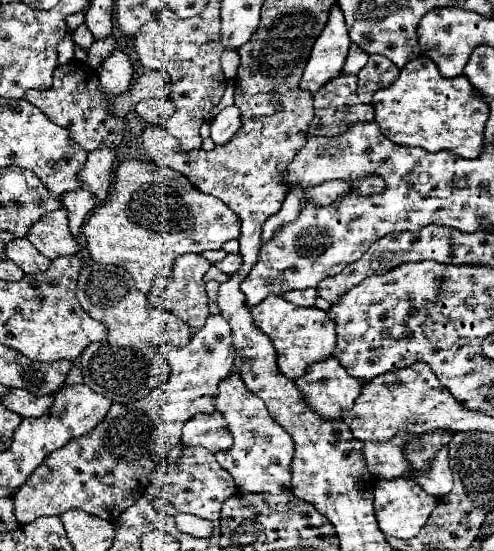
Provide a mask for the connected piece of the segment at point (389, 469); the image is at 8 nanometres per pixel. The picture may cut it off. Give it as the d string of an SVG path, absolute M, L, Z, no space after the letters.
M398 434L398 438L392 438L390 442L364 444L364 458L366 464L376 478L398 478L398 476L410 476L412 468L406 462L402 454L402 446L408 438L416 434Z

